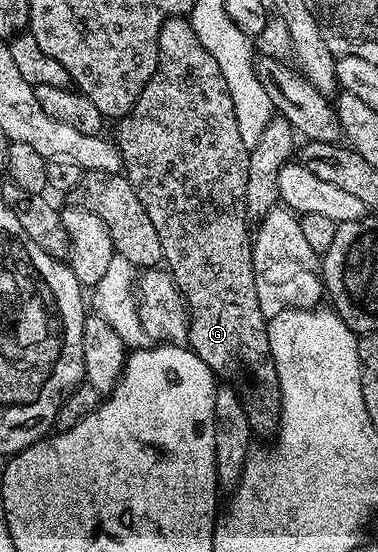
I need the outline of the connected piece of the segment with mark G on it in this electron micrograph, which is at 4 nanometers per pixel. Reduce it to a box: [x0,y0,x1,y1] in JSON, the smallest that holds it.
[115,16,281,437]

